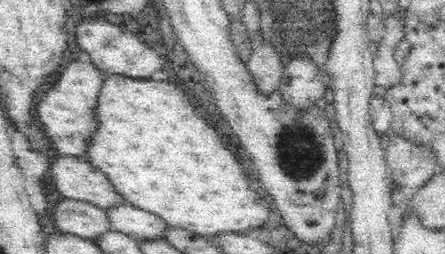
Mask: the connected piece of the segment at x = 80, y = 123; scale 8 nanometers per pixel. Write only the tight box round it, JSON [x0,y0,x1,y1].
[37,61,106,161]

